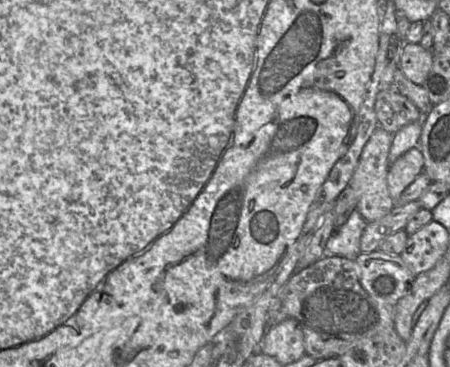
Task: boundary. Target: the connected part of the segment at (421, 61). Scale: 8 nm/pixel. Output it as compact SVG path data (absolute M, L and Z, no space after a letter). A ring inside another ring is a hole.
M408 43L404 45L399 67L410 81L422 85L428 77L433 62L432 50L427 50L418 43Z

